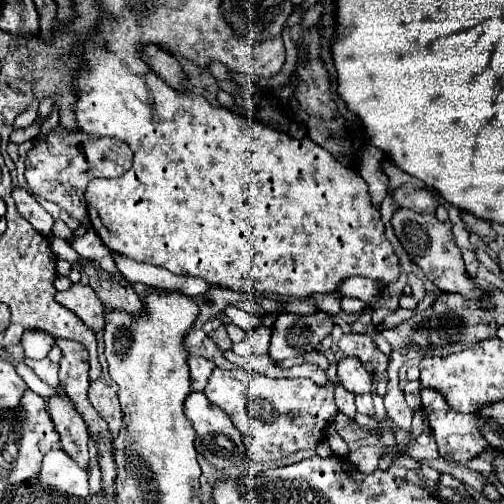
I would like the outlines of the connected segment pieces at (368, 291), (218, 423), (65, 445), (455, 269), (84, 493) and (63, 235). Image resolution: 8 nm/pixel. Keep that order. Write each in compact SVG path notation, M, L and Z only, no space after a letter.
M348 277L340 283L338 287L338 297L356 297L360 301L374 303L380 297L380 287L376 285L376 281L368 279L368 277Z
M200 391L188 395L188 399L184 401L184 413L196 431L196 441L194 441L196 451L202 453L204 459L212 463L212 467L228 469L234 465L242 465L242 459L248 459L240 431L232 425L230 417L220 407L212 405Z
M54 397L48 401L48 411L52 417L52 423L60 435L62 449L84 469L88 469L90 463L90 433L86 429L84 419L76 413L74 403L66 397Z
M398 209L390 223L392 223L394 233L400 239L404 251L410 255L410 259L424 271L424 275L438 289L456 291L456 293L462 293L466 299L474 299L474 301L482 299L482 291L470 283L470 277L468 277L464 261L462 261L462 253L454 243L450 221L442 223L434 215L422 215L422 213L416 213L416 211Z
M60 447L44 455L38 471L38 481L40 485L52 487L66 495L88 497L88 471L76 467L76 463L68 459Z
M56 219L56 223L54 223L54 227L52 227L52 233L50 233L52 237L60 237L60 239L64 239L64 241L68 241L70 237L72 237L72 229L62 221L62 219Z

